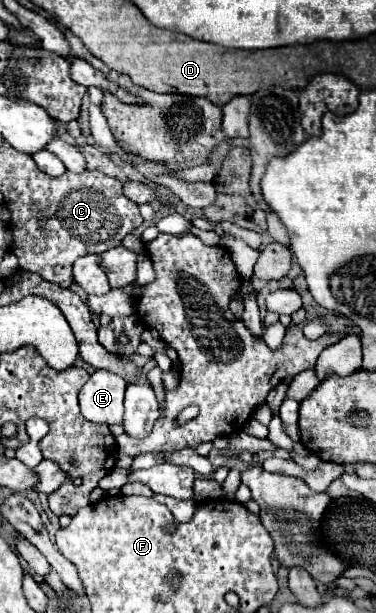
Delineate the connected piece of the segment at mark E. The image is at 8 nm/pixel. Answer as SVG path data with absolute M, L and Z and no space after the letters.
M95 371L79 391L81 413L95 423L121 423L127 381L111 371Z

